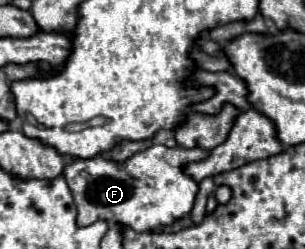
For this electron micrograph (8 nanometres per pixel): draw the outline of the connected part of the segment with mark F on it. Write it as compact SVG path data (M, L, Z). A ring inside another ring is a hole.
M154 144L144 152L130 156L124 162L112 162L100 154L94 158L74 158L64 166L64 178L74 194L78 210L78 226L88 226L96 220L124 224L136 232L150 232L160 226L172 224L176 218L186 216L198 194L198 184L182 172L182 166L206 158L202 148L166 148Z

